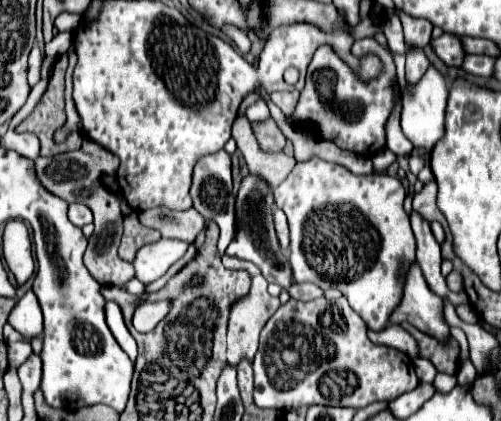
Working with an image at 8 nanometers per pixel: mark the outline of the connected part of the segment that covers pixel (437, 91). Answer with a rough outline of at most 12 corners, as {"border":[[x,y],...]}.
{"border":[[392,52],[402,130],[432,150],[444,134],[448,88],[436,68],[408,88],[405,54]]}

